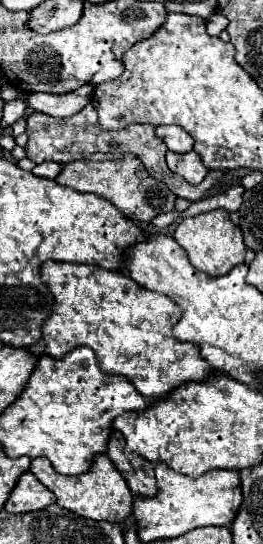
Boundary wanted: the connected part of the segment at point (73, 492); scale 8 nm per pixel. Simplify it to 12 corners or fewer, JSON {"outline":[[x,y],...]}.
{"outline":[[106,455],[66,477],[48,459],[30,469],[56,503],[80,517],[122,523],[134,495]]}

